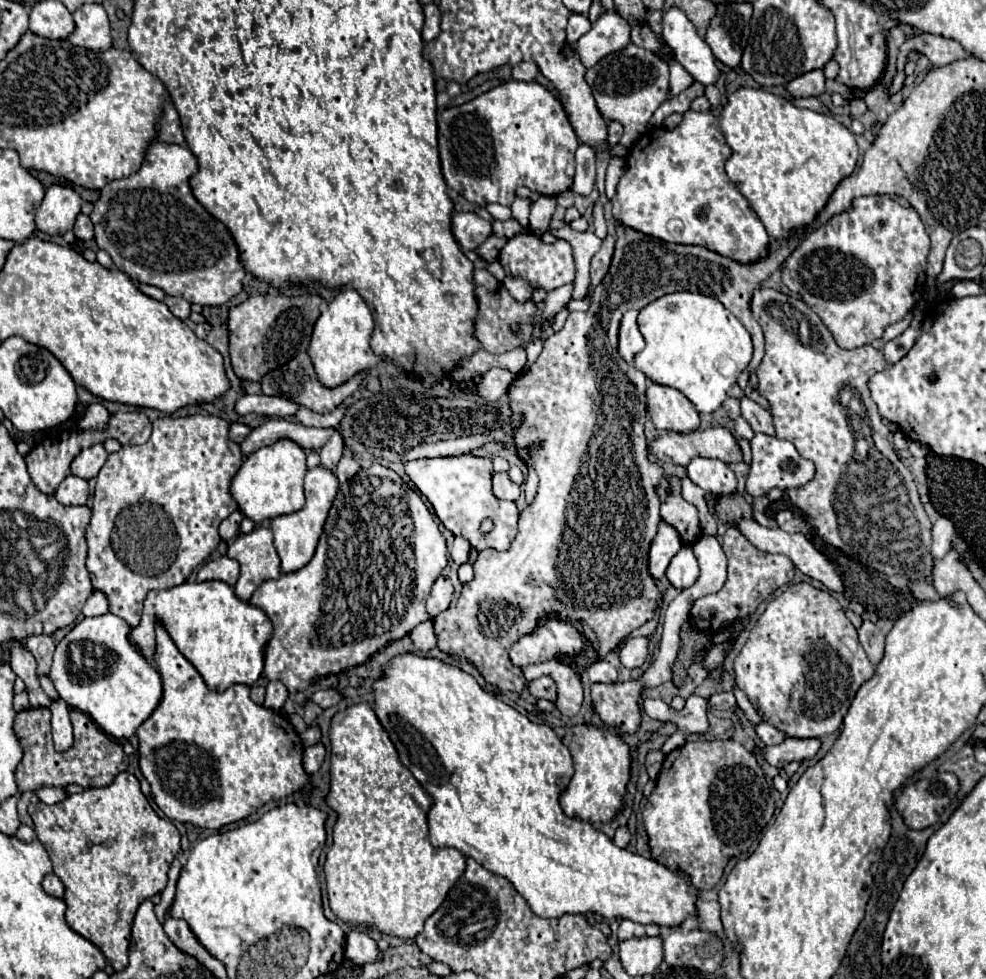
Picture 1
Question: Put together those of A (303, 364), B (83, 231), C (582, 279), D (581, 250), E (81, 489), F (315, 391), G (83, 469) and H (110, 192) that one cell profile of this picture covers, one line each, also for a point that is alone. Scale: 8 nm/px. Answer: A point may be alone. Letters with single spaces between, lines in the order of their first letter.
A F
B
C D
E
G
H

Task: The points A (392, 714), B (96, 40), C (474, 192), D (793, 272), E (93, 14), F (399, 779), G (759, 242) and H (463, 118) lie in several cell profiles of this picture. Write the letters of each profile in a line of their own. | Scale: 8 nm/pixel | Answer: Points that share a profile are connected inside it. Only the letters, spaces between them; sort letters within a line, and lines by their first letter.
A
B E
C H
D
F
G

